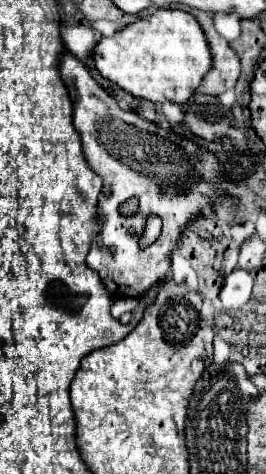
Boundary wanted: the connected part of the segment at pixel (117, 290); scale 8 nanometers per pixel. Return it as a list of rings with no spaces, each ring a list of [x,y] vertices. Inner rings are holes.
[[[65,51],[61,59],[61,77],[69,89],[73,101],[73,123],[77,133],[81,135],[83,155],[87,165],[103,179],[103,191],[99,195],[99,205],[95,219],[101,221],[99,235],[93,237],[91,249],[87,255],[87,265],[95,269],[113,297],[141,297],[145,295],[155,283],[169,279],[171,275],[171,253],[177,247],[185,227],[193,221],[193,217],[201,217],[207,207],[215,207],[225,197],[225,181],[221,179],[221,163],[217,157],[195,139],[179,135],[175,131],[167,131],[157,123],[137,117],[133,111],[125,111],[117,105],[117,101],[91,77],[91,73],[77,61],[69,51]],[[137,197],[139,209],[133,217],[125,217],[119,213],[119,205]],[[149,215],[157,215],[163,221],[161,235],[147,247],[141,247],[139,241],[145,231],[145,221]]]

